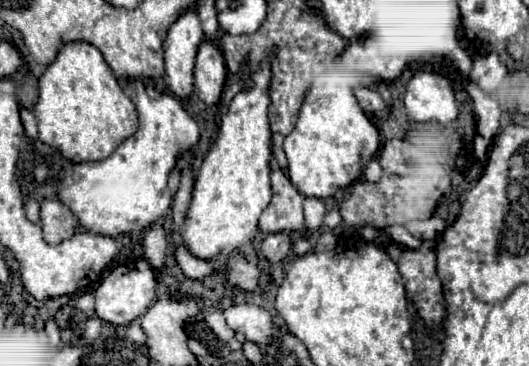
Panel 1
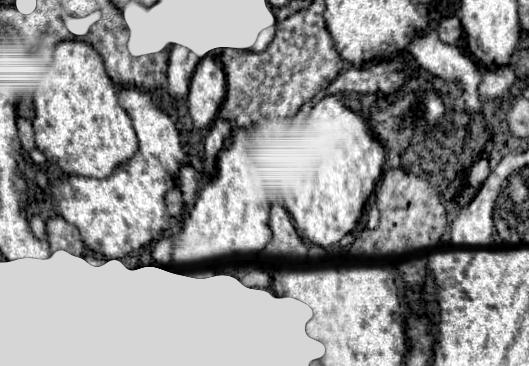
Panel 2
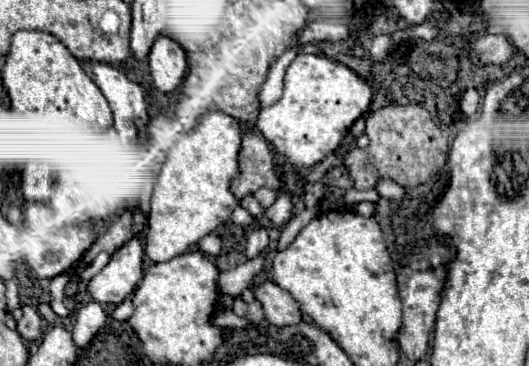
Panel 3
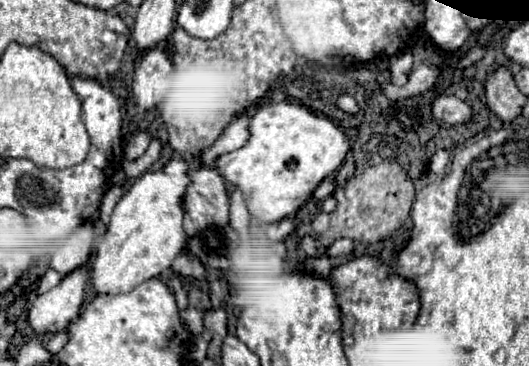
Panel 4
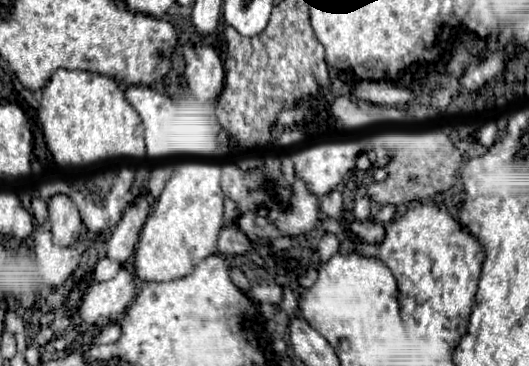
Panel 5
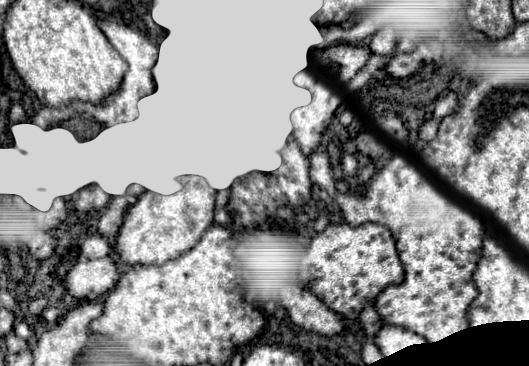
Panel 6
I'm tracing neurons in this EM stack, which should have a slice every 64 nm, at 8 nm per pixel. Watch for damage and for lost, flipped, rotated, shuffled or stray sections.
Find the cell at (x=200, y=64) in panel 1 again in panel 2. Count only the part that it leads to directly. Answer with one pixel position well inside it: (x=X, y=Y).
(x=207, y=91)

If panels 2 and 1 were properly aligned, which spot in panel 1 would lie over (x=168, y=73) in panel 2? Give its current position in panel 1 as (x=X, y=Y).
(x=166, y=56)

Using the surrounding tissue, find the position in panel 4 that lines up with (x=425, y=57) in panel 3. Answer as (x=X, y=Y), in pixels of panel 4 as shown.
(x=404, y=114)

